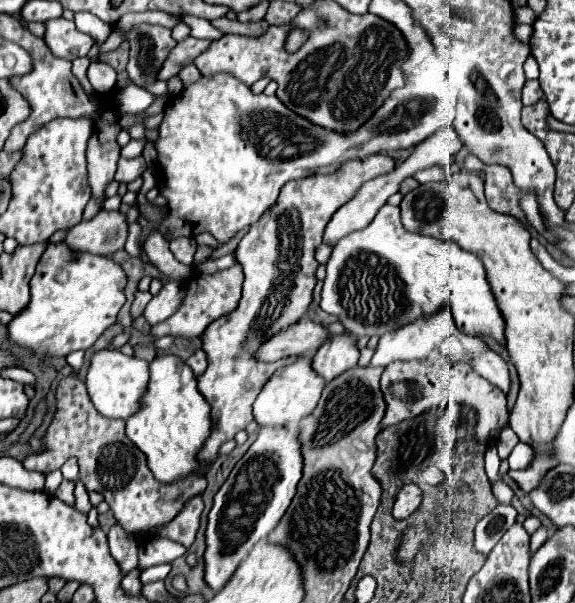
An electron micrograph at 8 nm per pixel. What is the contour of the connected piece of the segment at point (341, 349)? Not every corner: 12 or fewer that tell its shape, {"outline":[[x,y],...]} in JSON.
{"outline":[[331,334],[313,368],[333,380],[359,362],[357,336]]}

